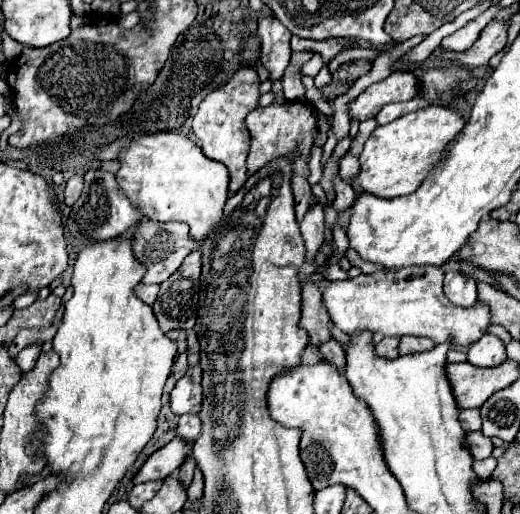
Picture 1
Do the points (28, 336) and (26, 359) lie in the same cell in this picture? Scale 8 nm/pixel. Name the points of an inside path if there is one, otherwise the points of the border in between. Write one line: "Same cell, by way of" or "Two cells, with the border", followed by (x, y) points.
Two cells, with the border (15, 359), (18, 356), (18, 354), (26, 347), (33, 344), (36, 344), (36, 346), (42, 345)

